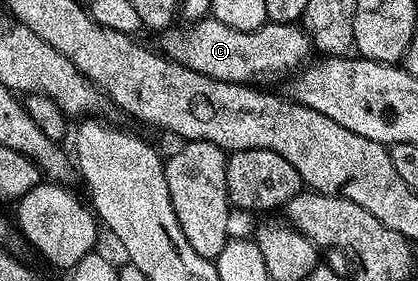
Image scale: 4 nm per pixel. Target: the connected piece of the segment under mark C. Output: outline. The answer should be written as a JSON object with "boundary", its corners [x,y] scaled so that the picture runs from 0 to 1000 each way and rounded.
{"boundary":[[[510,60],[447,89],[440,110],[402,103],[378,128],[378,178],[414,224],[462,246],[490,274],[550,295],[608,299],[636,267],[713,256],[746,206],[749,157],[722,93],[701,82],[636,78],[603,110],[557,103]]]}

